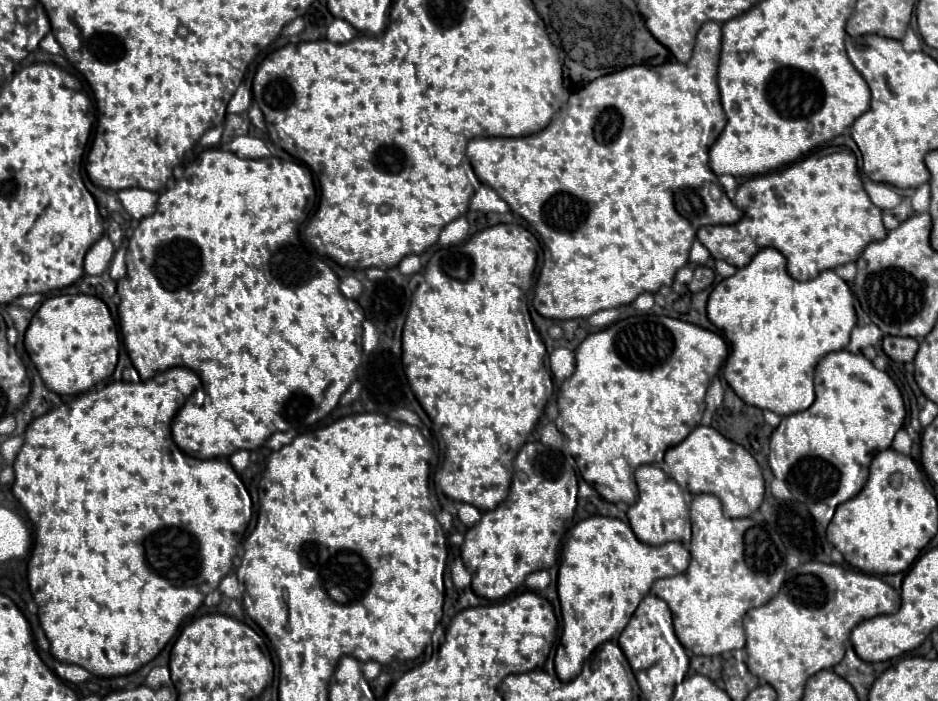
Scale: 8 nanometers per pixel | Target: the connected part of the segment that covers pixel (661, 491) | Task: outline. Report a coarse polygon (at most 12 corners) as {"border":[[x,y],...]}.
{"border":[[655,464],[635,470],[638,500],[627,510],[645,544],[692,530],[692,495]]}

